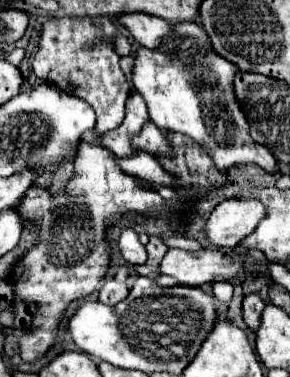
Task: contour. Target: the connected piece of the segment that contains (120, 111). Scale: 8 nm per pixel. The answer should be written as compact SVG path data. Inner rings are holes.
M91 16L51 18L43 24L39 52L33 58L33 72L37 78L51 82L71 96L89 102L97 114L95 130L99 134L117 128L125 116L125 100L129 96L129 82L119 66L119 54L105 42L111 36L95 36L97 28Z

